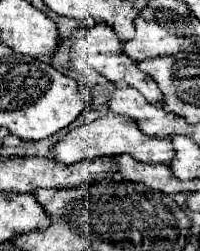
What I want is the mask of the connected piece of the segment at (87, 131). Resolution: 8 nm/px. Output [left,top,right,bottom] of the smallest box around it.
[51,115,173,165]

